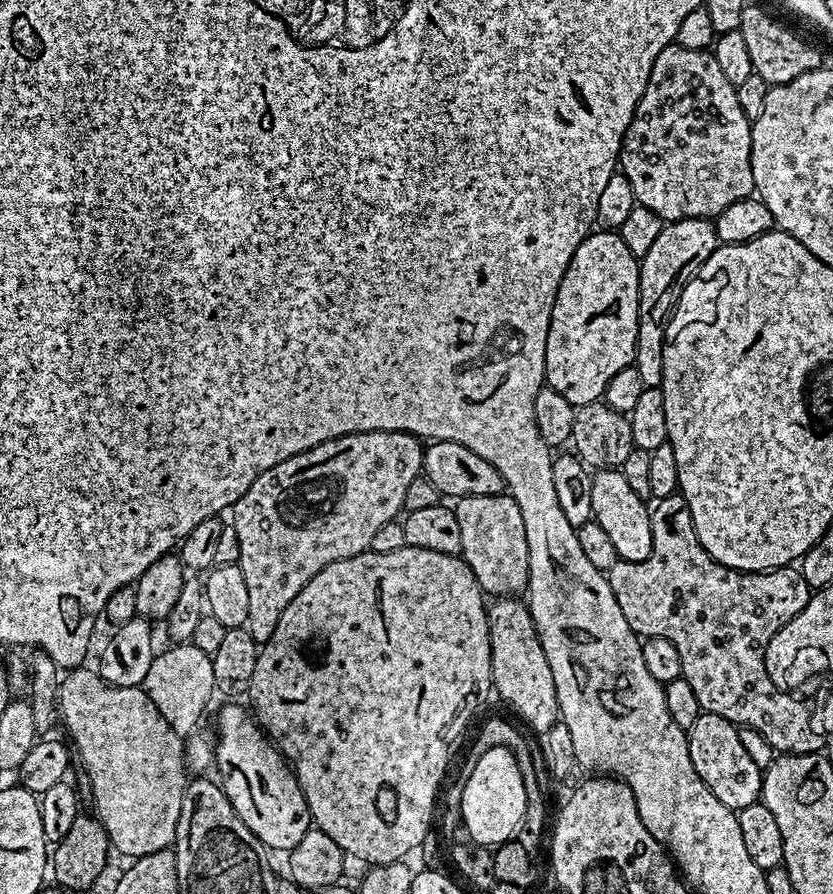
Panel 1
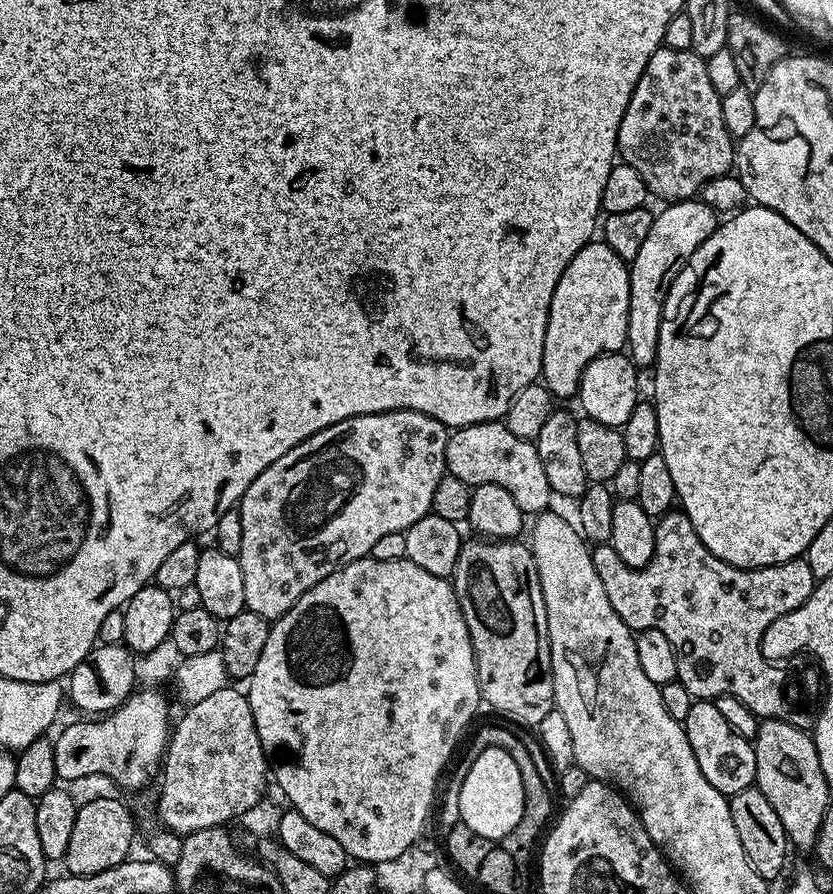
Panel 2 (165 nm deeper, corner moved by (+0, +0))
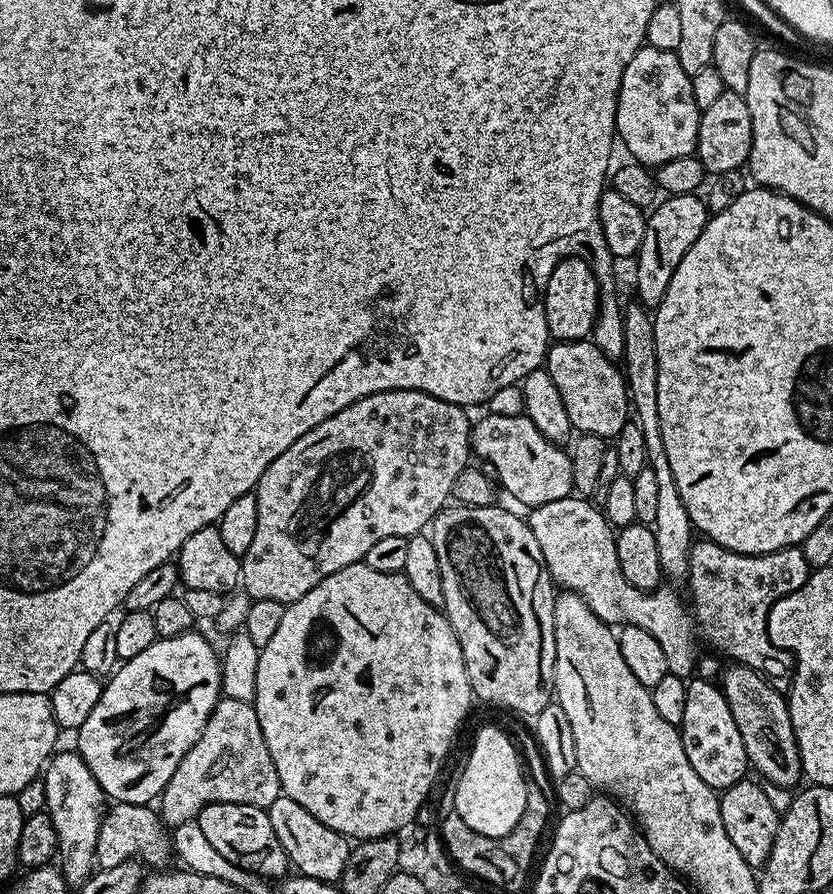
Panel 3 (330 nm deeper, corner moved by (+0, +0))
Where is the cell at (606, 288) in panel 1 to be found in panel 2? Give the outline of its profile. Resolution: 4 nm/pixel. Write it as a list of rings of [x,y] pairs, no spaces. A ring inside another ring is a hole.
[[[589,242],[574,254],[574,258],[562,270],[558,278],[558,286],[554,286],[554,294],[548,311],[546,322],[546,342],[542,354],[542,383],[553,397],[575,397],[580,390],[580,379],[594,358],[604,356],[608,352],[619,352],[628,342],[628,299],[630,298],[629,265],[610,246],[603,242]]]

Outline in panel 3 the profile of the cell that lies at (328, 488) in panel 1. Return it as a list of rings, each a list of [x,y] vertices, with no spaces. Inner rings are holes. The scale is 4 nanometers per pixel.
[[[386,390],[378,394],[370,394],[366,398],[338,410],[338,414],[334,414],[330,418],[326,418],[326,422],[314,426],[314,430],[302,434],[302,438],[298,438],[298,442],[294,442],[294,446],[290,446],[290,450],[278,454],[278,458],[274,458],[274,462],[270,462],[270,466],[266,466],[262,478],[255,486],[254,495],[258,502],[258,527],[254,530],[250,550],[246,550],[246,554],[240,557],[240,584],[243,591],[247,592],[253,600],[273,600],[287,606],[293,604],[298,598],[302,598],[302,594],[306,594],[314,586],[318,586],[318,582],[322,582],[322,578],[351,564],[361,563],[366,550],[370,550],[370,546],[374,546],[374,542],[391,536],[410,537],[423,533],[431,525],[433,518],[449,503],[452,487],[458,474],[462,474],[462,470],[469,467],[468,456],[470,457],[472,424],[464,412],[467,411],[459,404],[442,402],[442,398],[434,398],[430,394],[418,390]]]

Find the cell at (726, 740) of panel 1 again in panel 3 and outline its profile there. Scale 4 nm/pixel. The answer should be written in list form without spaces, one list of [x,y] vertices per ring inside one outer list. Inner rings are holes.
[[[692,678],[687,686],[686,710],[678,726],[686,758],[690,758],[694,774],[698,774],[706,786],[717,790],[734,786],[734,782],[745,779],[747,772],[744,771],[750,768],[746,746],[742,746],[742,734],[738,734],[738,726],[734,726],[734,714],[730,714],[723,691],[713,681]]]

